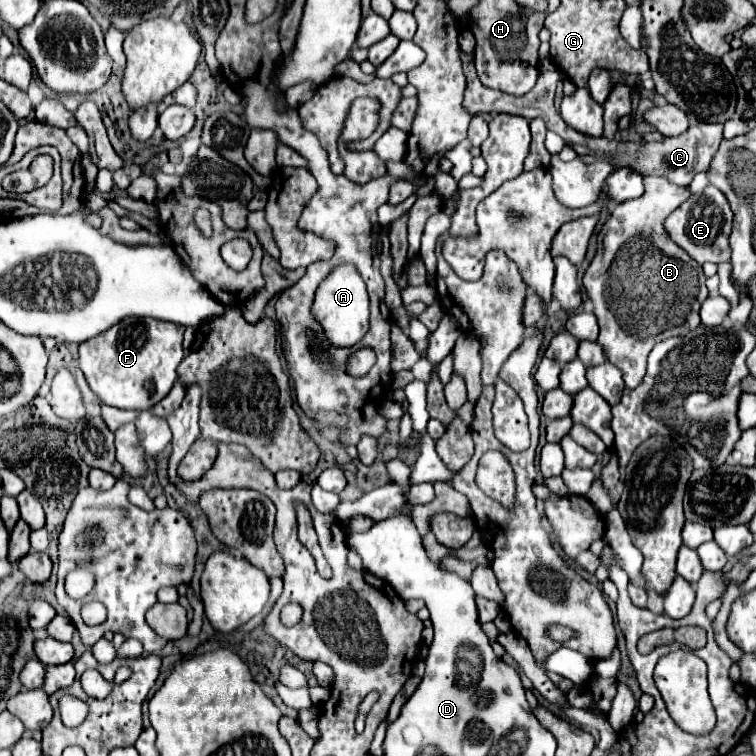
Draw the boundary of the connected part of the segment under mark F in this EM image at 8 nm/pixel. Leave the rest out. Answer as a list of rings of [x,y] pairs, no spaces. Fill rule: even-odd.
[[[128,317],[92,341],[80,343],[80,369],[102,403],[134,411],[152,409],[178,379],[176,369],[184,359],[182,335],[180,325],[152,317]]]

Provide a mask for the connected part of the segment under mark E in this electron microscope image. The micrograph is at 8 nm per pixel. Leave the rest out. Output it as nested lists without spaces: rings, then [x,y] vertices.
[[[708,185],[704,195],[692,195],[688,201],[684,201],[682,207],[678,207],[674,213],[668,215],[664,227],[670,239],[676,245],[682,245],[682,249],[700,265],[704,265],[706,261],[722,263],[730,259],[728,235],[732,229],[732,211],[724,193],[714,185]]]

